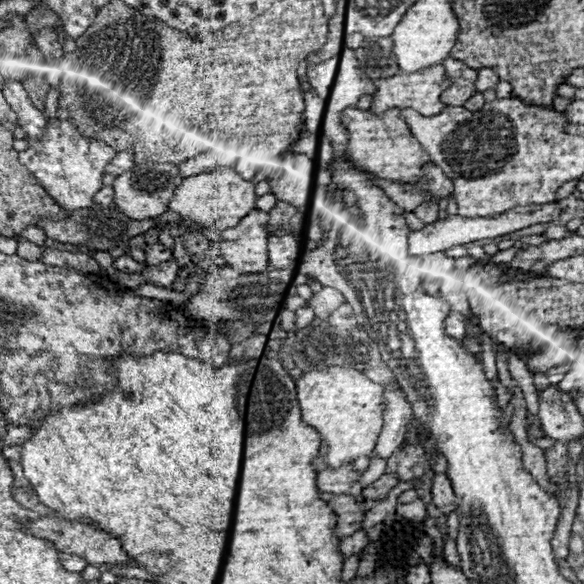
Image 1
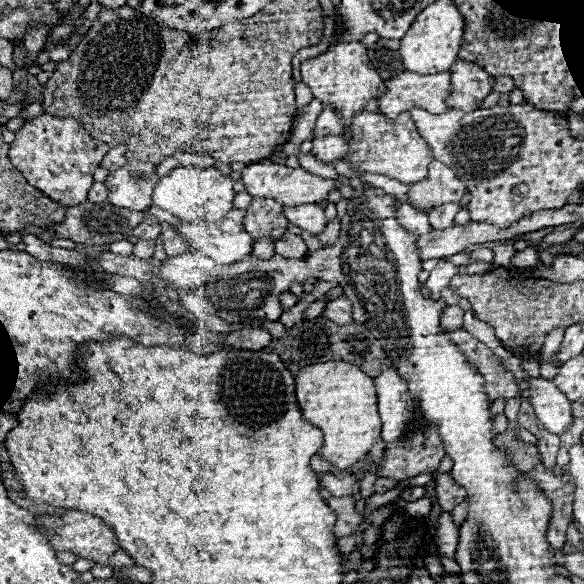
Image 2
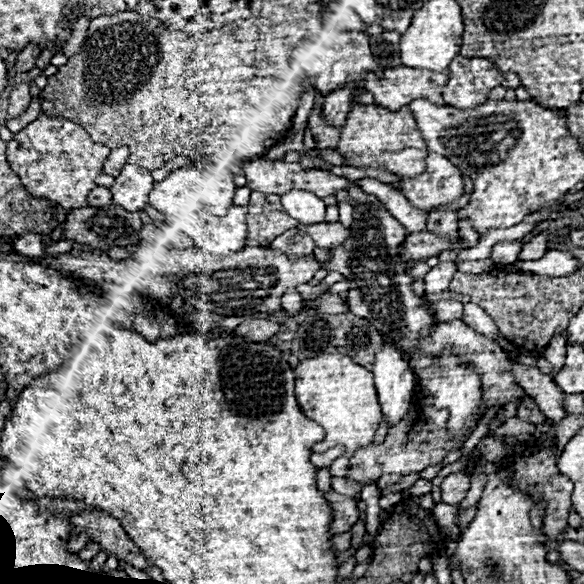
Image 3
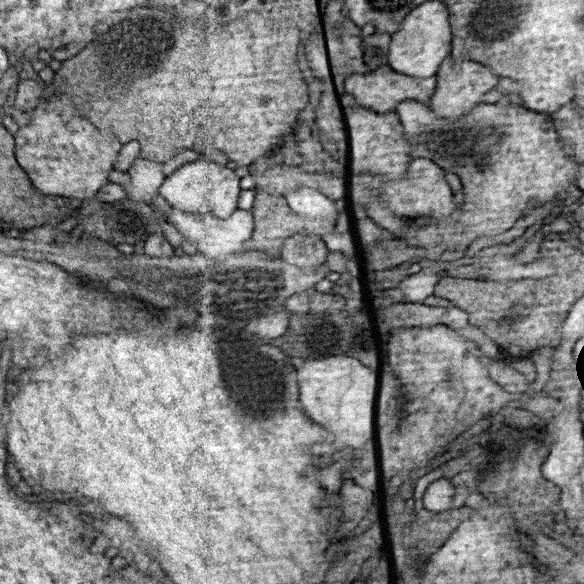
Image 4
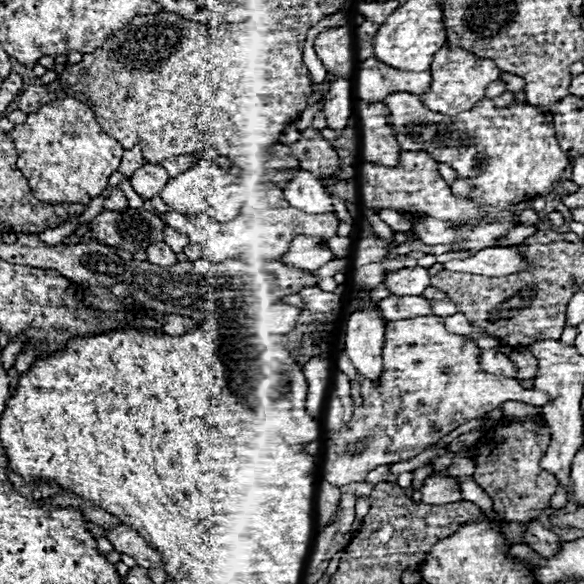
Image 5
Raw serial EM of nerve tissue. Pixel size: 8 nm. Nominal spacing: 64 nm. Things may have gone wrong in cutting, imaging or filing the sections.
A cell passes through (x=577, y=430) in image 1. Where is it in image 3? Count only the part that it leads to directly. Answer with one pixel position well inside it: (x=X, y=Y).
(x=535, y=383)

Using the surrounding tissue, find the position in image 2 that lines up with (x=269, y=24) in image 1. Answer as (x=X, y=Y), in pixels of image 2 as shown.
(x=265, y=25)

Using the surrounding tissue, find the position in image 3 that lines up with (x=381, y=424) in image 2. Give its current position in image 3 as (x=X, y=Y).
(x=384, y=420)

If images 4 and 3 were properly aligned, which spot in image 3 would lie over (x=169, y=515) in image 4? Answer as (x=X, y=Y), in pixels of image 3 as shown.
(x=165, y=512)

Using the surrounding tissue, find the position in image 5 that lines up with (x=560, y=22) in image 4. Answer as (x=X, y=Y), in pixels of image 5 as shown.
(x=562, y=16)

